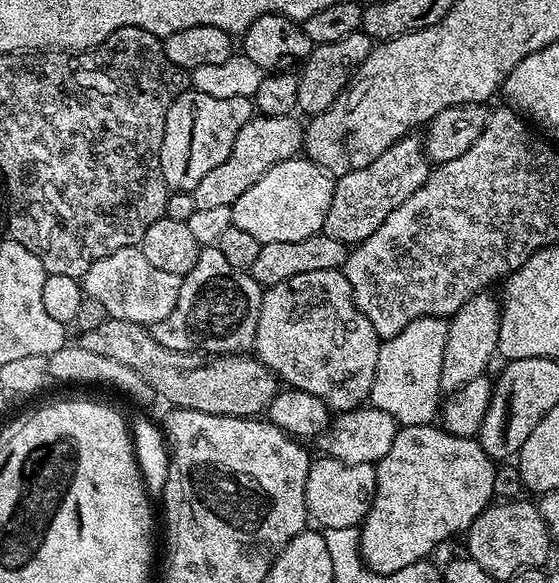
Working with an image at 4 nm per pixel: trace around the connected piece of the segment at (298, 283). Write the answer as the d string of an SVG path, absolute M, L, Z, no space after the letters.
M335 268L314 270L310 274L294 274L294 278L286 278L286 282L264 288L263 293L254 345L256 359L261 360L276 375L277 381L287 387L314 394L314 398L322 398L324 405L333 413L349 412L351 408L361 407L372 395L382 338L374 326L370 326L370 318L358 310L350 282L343 271Z

